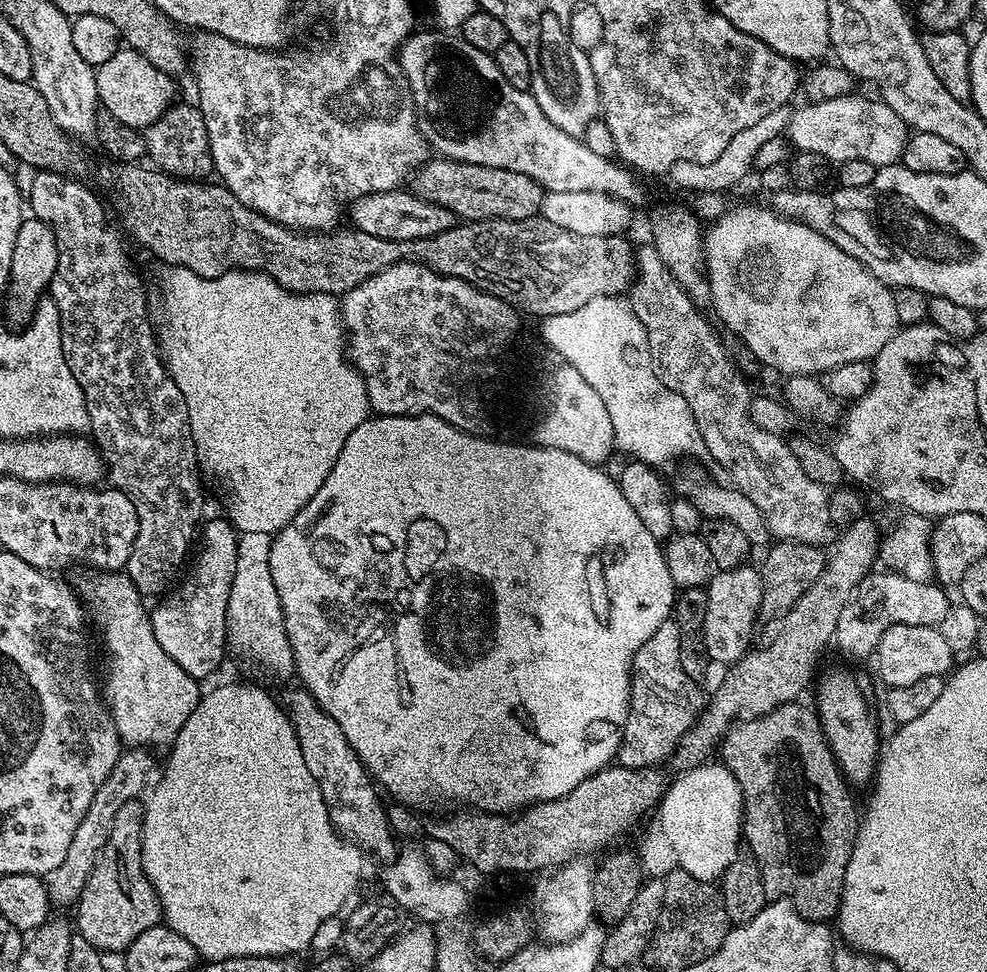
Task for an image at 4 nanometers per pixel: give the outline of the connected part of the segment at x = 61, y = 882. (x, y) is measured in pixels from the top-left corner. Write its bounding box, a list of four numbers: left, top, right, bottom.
[47,747,152,909]

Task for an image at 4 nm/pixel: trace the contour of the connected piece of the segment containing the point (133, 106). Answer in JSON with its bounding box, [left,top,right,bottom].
[95,47,176,129]

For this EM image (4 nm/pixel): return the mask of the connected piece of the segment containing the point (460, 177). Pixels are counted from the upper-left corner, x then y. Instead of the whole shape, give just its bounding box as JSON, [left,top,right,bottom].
[410,158,545,222]

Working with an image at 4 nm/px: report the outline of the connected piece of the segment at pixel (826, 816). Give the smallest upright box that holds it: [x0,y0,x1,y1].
[718,703,858,922]

